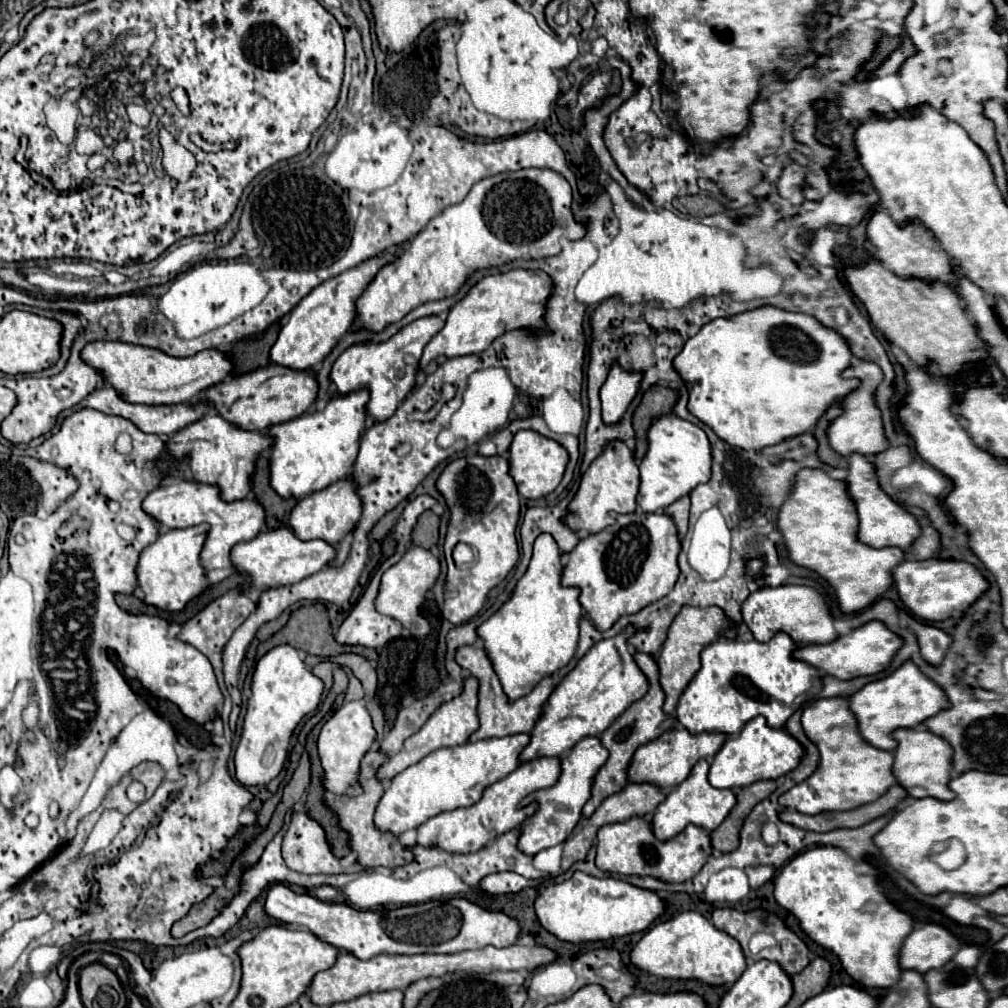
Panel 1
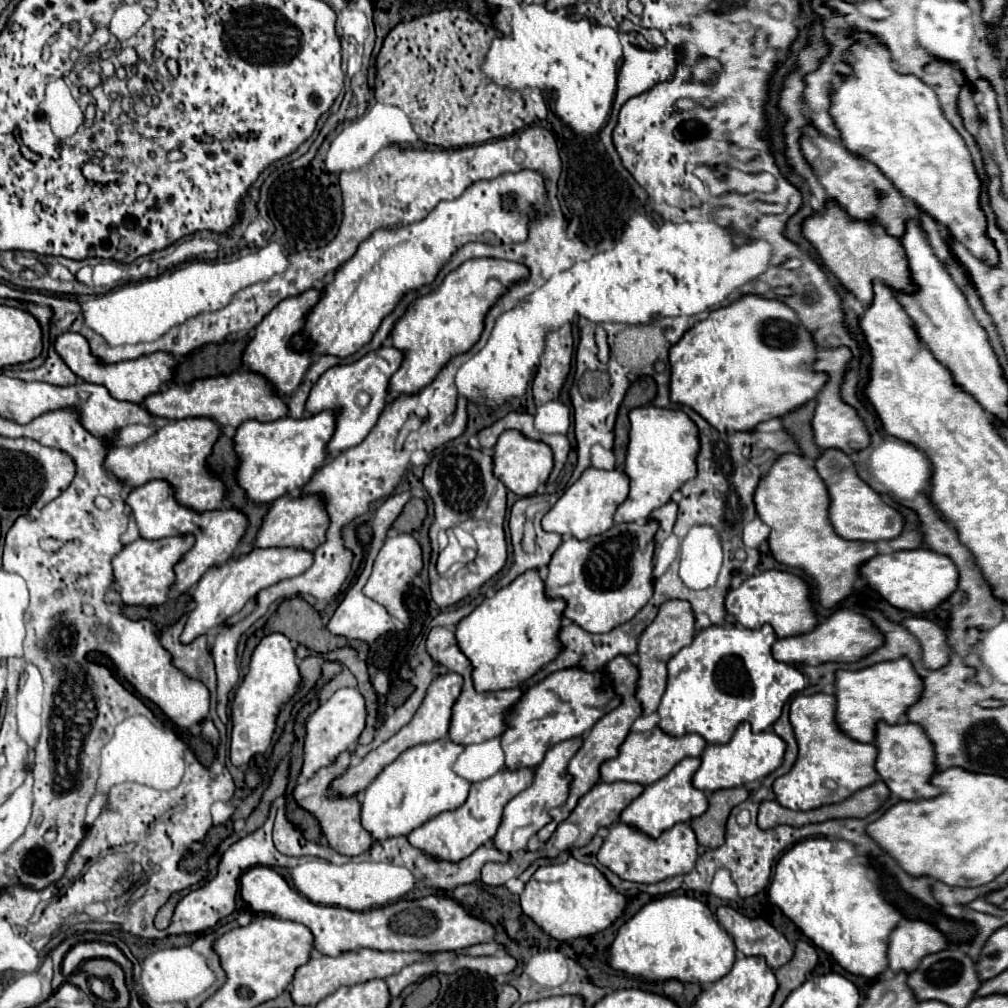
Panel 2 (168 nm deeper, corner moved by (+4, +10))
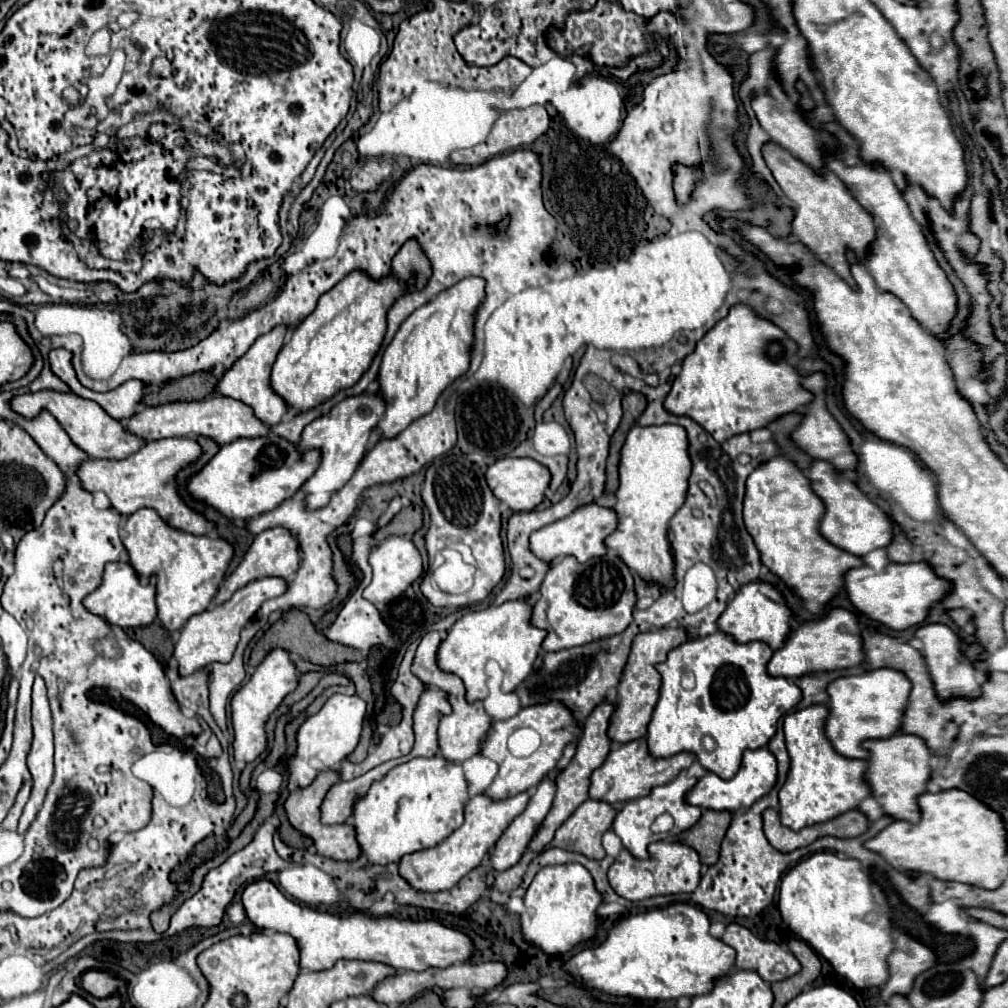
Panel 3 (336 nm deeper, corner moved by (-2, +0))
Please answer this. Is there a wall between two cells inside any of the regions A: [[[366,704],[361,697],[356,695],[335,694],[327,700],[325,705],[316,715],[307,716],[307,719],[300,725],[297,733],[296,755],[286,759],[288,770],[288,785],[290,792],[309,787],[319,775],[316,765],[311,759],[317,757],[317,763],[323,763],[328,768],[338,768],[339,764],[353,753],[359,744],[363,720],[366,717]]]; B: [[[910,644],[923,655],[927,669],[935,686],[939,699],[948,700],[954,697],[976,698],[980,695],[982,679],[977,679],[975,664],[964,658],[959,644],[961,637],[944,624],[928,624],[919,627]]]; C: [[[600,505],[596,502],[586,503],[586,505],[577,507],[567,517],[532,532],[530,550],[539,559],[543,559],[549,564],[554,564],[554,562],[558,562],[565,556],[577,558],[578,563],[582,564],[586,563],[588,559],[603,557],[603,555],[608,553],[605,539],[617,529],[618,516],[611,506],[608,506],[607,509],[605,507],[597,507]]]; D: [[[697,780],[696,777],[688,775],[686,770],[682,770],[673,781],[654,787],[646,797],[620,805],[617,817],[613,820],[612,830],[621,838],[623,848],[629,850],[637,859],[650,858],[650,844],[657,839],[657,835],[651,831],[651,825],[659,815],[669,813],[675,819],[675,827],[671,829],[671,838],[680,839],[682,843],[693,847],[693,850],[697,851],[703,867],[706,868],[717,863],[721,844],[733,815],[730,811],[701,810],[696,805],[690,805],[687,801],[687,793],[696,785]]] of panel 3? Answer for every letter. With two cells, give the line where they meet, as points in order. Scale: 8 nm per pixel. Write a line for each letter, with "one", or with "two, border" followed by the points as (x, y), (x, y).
A: one
B: one
C: one
D: two, border (702, 810), (699, 818), (684, 830), (679, 835), (679, 838)

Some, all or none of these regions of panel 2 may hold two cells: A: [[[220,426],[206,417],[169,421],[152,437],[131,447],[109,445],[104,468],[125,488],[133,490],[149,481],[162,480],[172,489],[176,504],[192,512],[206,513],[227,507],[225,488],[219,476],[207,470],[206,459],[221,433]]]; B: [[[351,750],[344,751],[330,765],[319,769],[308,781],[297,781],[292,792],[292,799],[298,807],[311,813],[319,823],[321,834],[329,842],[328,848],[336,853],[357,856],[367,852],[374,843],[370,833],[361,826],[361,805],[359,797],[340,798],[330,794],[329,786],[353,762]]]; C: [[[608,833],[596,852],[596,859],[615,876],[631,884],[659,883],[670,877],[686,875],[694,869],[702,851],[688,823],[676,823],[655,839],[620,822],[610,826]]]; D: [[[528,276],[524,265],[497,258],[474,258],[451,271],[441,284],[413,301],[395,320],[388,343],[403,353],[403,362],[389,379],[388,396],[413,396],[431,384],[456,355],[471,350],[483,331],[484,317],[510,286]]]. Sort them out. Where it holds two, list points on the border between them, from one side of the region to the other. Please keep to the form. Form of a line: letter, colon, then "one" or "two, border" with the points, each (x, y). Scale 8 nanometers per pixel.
A: one
B: one
C: one
D: one

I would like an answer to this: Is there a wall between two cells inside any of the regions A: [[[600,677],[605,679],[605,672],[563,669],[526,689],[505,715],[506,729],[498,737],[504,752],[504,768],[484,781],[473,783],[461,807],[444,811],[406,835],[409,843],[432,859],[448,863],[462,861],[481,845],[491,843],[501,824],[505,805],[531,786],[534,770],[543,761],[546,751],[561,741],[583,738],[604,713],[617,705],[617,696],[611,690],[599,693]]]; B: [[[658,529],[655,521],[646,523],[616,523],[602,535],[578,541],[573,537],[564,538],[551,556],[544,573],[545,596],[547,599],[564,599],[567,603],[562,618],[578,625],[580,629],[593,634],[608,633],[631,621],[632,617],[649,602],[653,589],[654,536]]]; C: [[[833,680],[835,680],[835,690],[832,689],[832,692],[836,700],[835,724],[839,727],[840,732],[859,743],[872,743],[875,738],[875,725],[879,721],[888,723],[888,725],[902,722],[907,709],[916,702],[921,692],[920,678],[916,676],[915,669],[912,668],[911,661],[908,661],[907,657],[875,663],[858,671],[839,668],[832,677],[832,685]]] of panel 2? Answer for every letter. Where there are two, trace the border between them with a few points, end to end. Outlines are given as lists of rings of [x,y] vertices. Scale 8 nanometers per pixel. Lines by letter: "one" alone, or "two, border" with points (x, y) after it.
A: two, border (504, 768), (514, 770), (517, 767), (530, 767), (533, 770)
B: one
C: one

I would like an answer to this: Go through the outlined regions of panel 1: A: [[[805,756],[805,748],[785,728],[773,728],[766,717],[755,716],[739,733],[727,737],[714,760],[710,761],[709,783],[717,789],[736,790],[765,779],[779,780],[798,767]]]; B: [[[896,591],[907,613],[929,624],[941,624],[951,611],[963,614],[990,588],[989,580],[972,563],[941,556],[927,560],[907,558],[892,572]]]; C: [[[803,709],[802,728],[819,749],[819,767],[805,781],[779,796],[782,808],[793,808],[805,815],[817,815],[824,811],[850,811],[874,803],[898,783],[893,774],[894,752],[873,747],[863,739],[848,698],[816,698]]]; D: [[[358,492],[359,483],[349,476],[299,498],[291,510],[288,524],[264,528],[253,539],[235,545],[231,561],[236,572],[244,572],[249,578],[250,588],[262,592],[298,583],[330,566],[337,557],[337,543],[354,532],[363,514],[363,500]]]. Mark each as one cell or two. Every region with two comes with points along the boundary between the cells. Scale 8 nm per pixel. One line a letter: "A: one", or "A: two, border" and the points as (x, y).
A: one
B: one
C: one
D: two, border (287, 524), (301, 539), (322, 538), (335, 546)

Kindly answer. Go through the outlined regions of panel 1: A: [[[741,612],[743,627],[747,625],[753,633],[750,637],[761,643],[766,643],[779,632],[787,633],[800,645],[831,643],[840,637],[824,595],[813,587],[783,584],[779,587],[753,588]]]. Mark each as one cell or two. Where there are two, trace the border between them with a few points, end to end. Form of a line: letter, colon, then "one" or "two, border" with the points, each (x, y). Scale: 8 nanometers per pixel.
A: one

